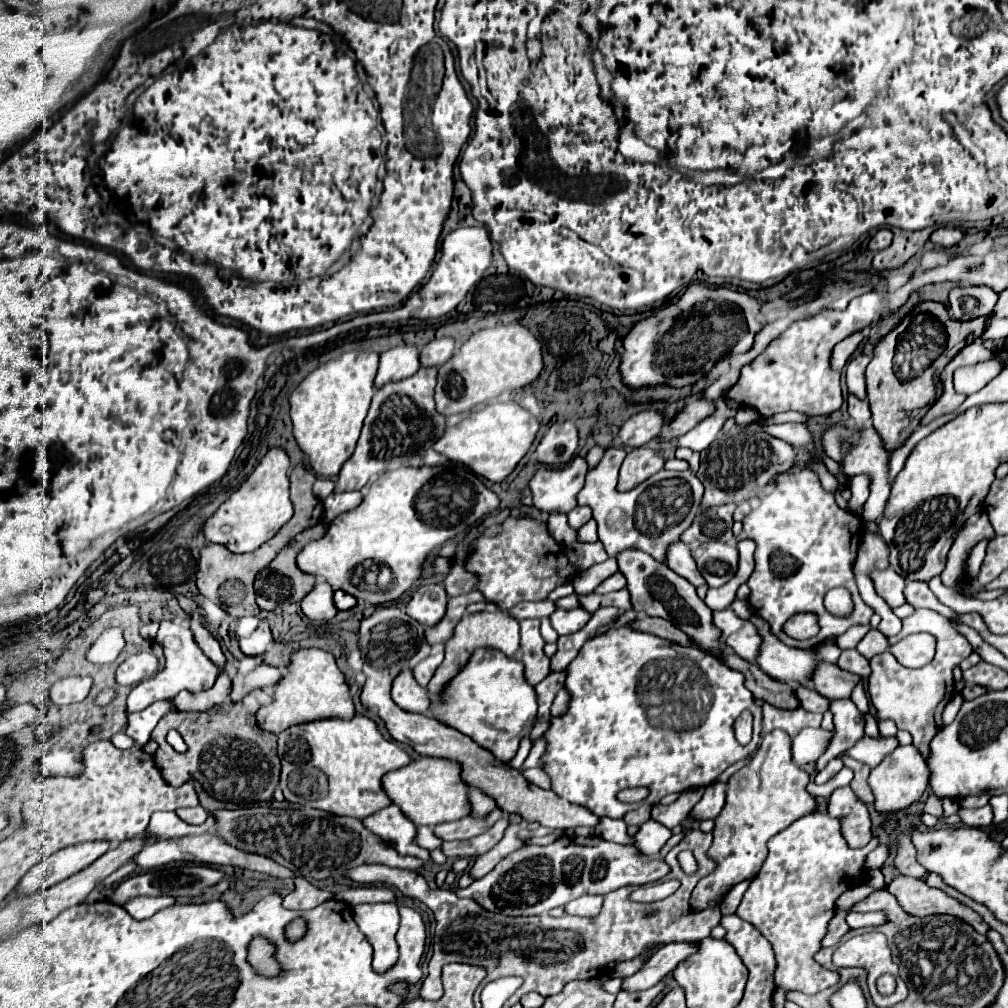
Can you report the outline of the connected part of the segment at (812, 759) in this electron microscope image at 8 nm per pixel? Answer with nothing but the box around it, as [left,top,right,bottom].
[793,728,833,766]

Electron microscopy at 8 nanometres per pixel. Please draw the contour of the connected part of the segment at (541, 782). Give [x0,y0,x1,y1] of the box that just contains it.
[523,768,551,790]

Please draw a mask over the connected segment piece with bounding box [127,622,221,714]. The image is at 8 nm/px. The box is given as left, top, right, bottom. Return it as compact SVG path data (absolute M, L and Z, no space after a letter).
M161 622L161 628L157 632L157 644L163 648L165 652L165 668L161 672L157 672L155 676L151 676L149 680L139 682L129 698L127 698L127 714L145 710L149 704L157 702L157 700L171 700L175 694L179 694L181 690L189 690L189 692L201 692L201 690L209 690L213 688L217 676L221 674L221 668L211 662L199 646L195 646L193 634L189 628L185 626L177 626L173 622Z

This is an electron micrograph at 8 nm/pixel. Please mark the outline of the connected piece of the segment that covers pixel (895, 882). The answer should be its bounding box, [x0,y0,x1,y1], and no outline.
[885,876,989,934]

